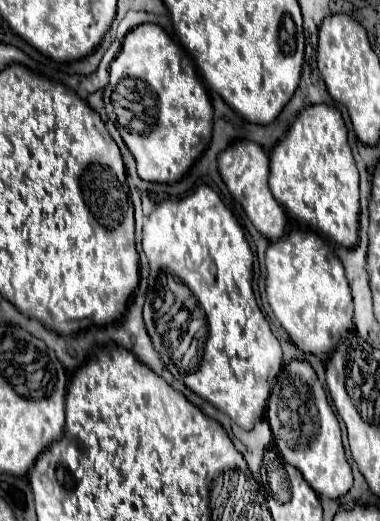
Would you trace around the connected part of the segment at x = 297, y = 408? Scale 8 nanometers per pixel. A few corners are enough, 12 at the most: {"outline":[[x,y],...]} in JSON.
{"outline":[[284,366],[266,414],[318,496],[352,488],[340,424],[314,368]]}

